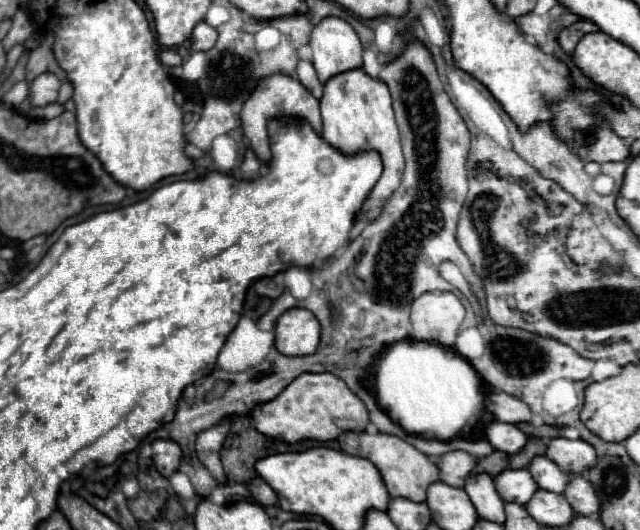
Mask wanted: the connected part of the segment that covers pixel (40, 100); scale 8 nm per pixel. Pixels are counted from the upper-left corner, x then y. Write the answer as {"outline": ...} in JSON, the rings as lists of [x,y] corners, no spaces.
{"outline":[[[45,72],[45,74],[37,76],[29,86],[33,106],[47,106],[51,102],[57,102],[59,86],[61,86],[61,80],[51,72]]]}

